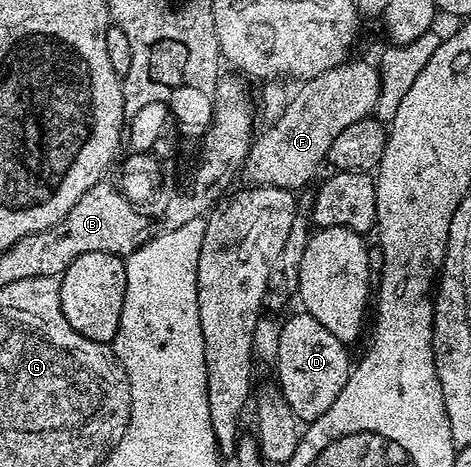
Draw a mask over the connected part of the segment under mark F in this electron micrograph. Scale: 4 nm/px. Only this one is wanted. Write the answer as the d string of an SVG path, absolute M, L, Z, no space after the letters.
M349 59L345 61L344 64L334 67L330 71L322 71L322 75L318 75L314 79L303 82L299 88L300 90L298 90L296 94L293 92L291 96L289 96L288 105L282 111L282 115L275 118L275 120L269 124L272 126L270 126L261 137L259 134L259 136L253 140L250 151L248 152L248 158L246 158L242 166L242 177L245 177L245 179L248 180L245 182L251 183L253 186L273 185L276 188L299 191L298 189L302 188L303 185L319 171L320 164L323 166L325 162L327 162L330 143L334 143L334 138L346 127L350 127L350 123L358 123L358 119L373 116L376 104L378 103L378 95L380 94L380 70L375 64L373 64L373 62L371 65L368 61L355 61L355 59Z

